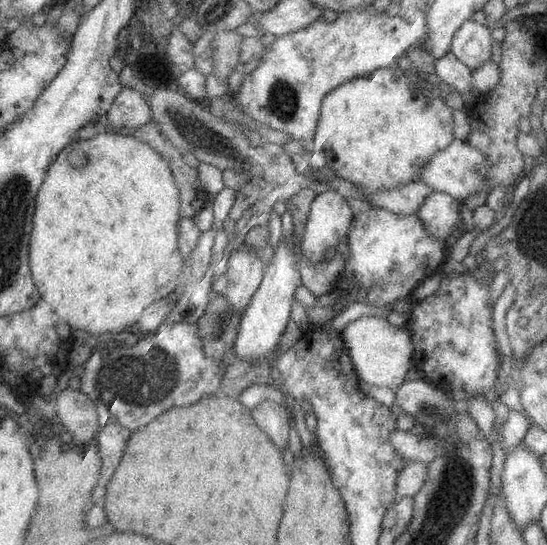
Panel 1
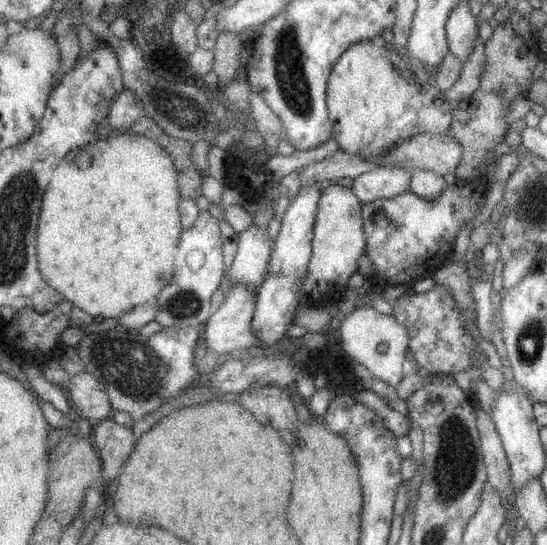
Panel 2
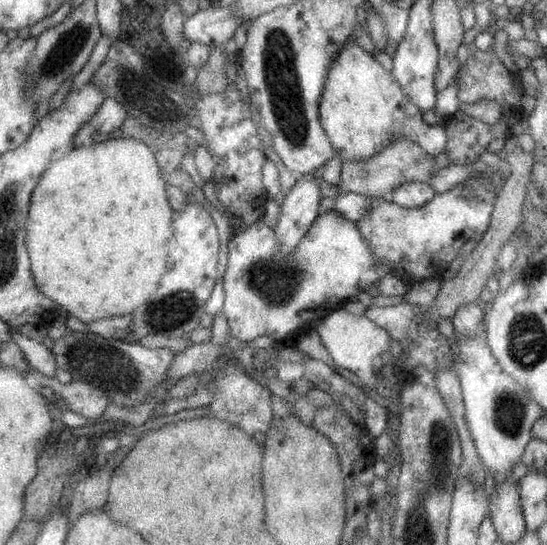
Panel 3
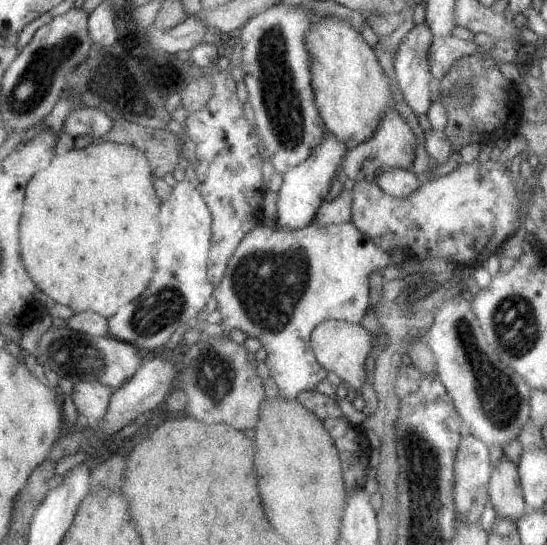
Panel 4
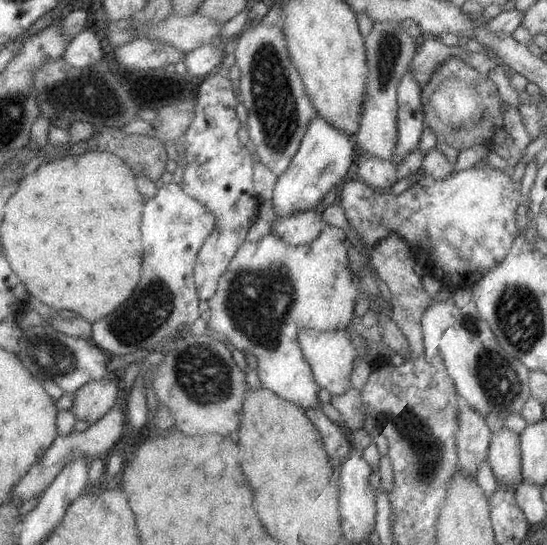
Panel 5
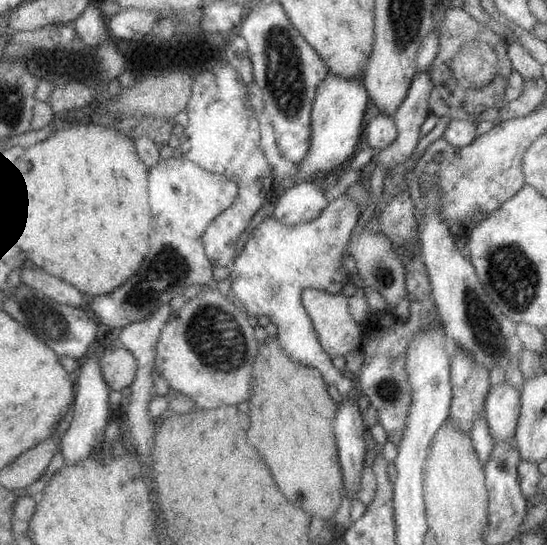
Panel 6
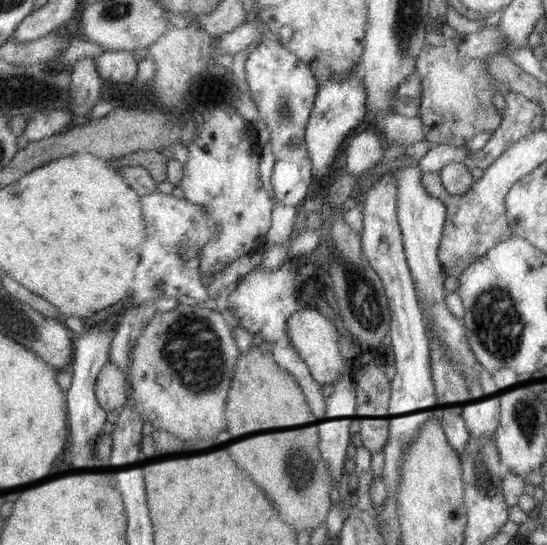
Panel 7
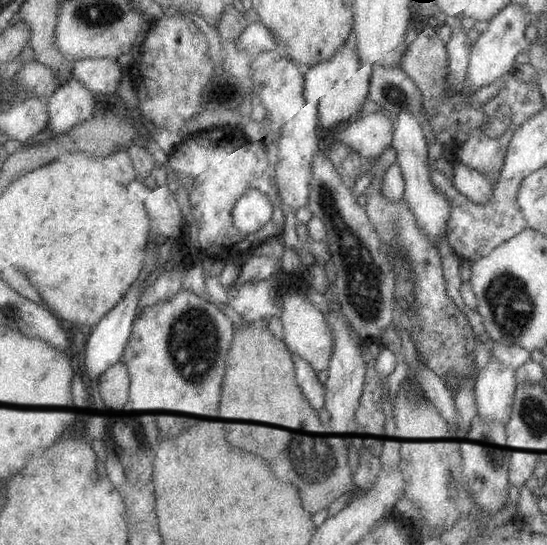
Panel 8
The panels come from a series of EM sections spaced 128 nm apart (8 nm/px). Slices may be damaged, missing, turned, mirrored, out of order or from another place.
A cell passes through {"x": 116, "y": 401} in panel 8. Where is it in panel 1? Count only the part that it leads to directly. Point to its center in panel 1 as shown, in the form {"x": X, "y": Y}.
{"x": 76, "y": 411}

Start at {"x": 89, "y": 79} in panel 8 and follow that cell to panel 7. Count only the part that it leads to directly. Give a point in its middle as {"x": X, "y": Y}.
{"x": 116, "y": 68}

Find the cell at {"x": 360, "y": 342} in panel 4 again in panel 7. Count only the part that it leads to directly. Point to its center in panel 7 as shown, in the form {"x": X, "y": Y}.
{"x": 315, "y": 339}

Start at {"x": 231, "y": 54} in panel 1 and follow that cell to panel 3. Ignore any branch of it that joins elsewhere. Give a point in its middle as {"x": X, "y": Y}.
{"x": 211, "y": 79}

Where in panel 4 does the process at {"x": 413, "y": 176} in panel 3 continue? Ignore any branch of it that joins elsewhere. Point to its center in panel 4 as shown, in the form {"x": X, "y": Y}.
{"x": 394, "y": 146}

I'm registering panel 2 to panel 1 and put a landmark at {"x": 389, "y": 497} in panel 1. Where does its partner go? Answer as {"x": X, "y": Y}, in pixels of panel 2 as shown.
{"x": 400, "y": 483}

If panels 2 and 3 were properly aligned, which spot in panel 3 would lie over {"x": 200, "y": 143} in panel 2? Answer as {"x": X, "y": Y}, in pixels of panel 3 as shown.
{"x": 194, "y": 145}

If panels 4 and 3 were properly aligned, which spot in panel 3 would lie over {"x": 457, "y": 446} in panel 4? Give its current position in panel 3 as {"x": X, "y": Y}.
{"x": 454, "y": 448}

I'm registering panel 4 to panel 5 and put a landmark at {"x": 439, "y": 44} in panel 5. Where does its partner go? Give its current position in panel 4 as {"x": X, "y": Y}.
{"x": 440, "y": 36}

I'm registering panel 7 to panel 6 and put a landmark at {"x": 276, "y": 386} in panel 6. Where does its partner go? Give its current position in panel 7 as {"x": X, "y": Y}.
{"x": 266, "y": 418}

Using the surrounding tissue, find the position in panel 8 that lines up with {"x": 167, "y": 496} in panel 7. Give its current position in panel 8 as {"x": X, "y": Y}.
{"x": 173, "y": 500}

